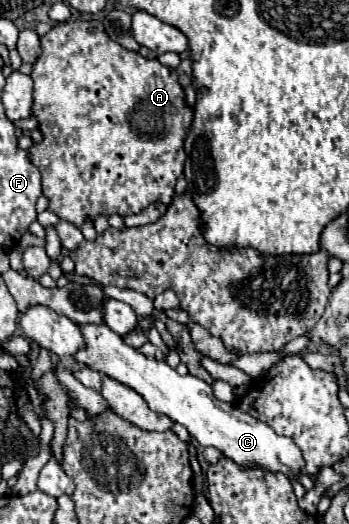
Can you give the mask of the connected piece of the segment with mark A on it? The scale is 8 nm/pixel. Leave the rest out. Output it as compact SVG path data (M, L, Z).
M96 19L94 21L66 21L66 23L60 23L60 25L54 25L44 37L40 37L40 45L42 45L42 55L32 65L30 77L34 81L32 113L38 121L42 141L32 143L32 147L28 149L28 155L30 155L30 161L34 159L34 165L38 167L40 175L42 175L42 193L50 201L48 211L56 213L62 221L68 221L76 227L82 227L86 219L94 221L98 215L110 217L110 215L118 213L120 217L126 217L126 215L140 213L142 209L146 209L152 203L170 205L170 201L174 197L174 185L176 185L178 177L182 175L182 167L184 167L184 161L186 161L184 139L186 139L186 133L190 131L190 125L192 125L192 119L194 119L194 111L186 103L184 89L178 81L176 69L170 69L170 67L162 65L158 59L144 59L140 53L124 49L122 45L118 45L116 41L112 41L106 35L104 25Z

